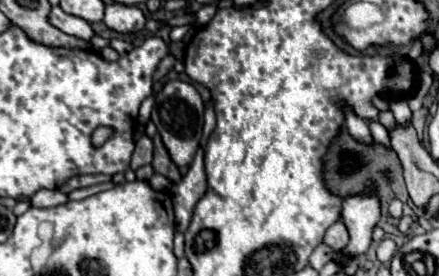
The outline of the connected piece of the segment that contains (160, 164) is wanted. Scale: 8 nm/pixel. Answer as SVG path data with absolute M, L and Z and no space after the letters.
M154 137L154 159L152 159L152 167L156 173L172 179L174 183L180 181L180 173L178 173L178 167L172 163L166 147L162 145L160 137Z

